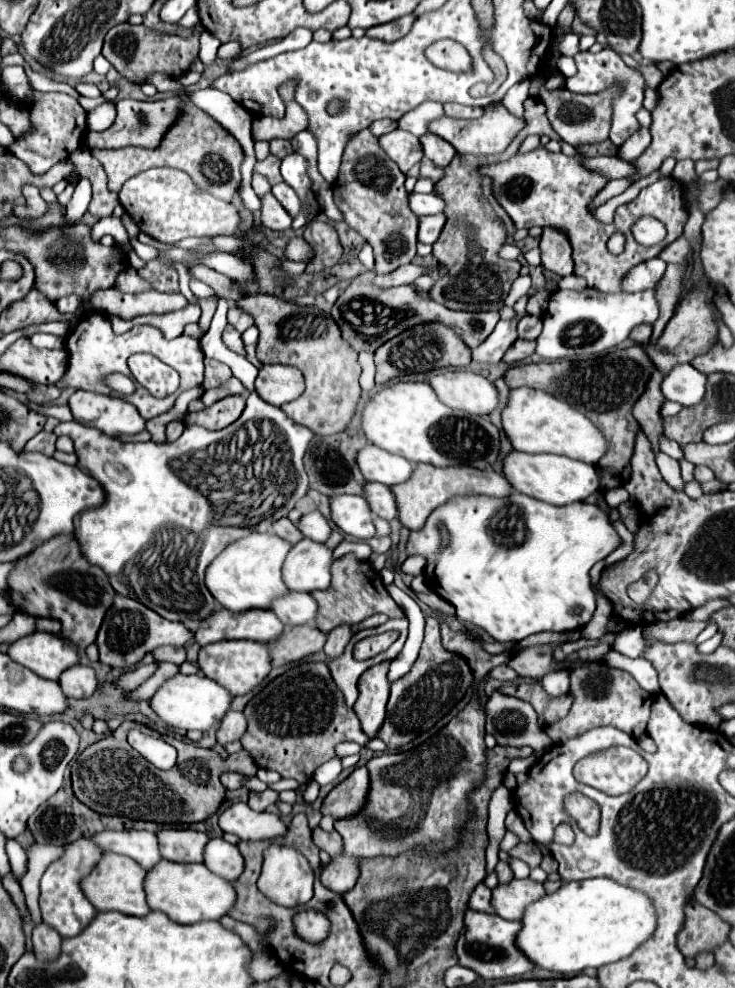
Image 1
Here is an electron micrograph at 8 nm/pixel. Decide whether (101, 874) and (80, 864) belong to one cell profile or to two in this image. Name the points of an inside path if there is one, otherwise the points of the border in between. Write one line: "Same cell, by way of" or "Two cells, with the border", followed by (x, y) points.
Two cells, with the border (98, 911), (83, 894), (80, 883), (97, 865), (97, 862), (99, 862), (100, 857), (104, 853)

